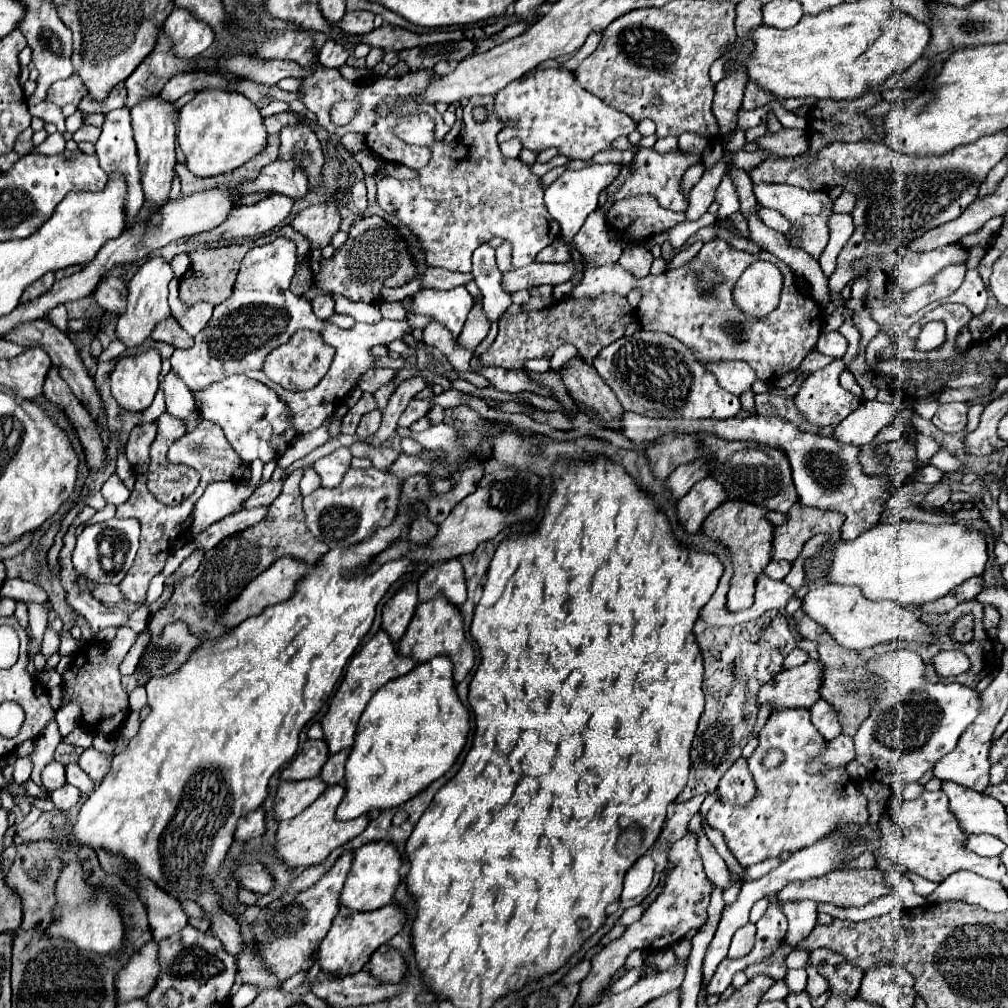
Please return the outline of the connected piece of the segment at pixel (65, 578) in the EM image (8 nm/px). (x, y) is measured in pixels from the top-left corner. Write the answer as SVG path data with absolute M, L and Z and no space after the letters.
M84 507L75 518L70 529L68 529L68 533L64 535L63 547L62 551L60 551L60 563L62 563L62 585L66 589L68 603L82 617L86 617L86 621L92 627L92 631L102 631L104 627L122 627L122 625L126 625L130 615L126 611L118 609L118 607L102 605L100 601L92 599L86 589L78 589L78 585L76 585L76 571L72 567L72 561L70 561L72 551L74 551L76 545L75 530L79 525L94 517L94 513L96 513L96 509Z

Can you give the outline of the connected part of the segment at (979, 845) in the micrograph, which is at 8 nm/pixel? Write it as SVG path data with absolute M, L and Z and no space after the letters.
M970 835L966 847L974 849L978 855L984 855L984 857L1000 855L1006 849L1006 845L998 837L992 837L992 835Z

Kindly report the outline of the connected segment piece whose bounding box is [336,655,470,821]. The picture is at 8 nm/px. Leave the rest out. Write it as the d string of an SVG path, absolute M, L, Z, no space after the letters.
M436 655L434 659L416 665L408 675L388 681L376 691L360 717L356 743L352 745L352 753L346 761L346 797L336 811L336 819L350 821L374 809L398 807L414 797L454 765L466 745L468 731L470 713L460 703L460 697L456 693L454 663L450 663L450 657Z

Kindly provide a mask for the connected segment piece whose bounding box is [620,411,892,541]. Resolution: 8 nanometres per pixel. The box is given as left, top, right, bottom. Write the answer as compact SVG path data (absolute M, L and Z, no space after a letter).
M624 411L620 421L620 433L626 435L632 441L652 441L666 433L696 433L696 431L708 431L724 441L756 441L774 449L780 449L792 467L792 479L800 497L802 505L818 507L818 509L830 509L846 515L846 523L842 525L842 541L852 541L858 535L862 535L866 529L876 525L880 521L882 511L886 509L890 495L890 479L884 477L868 477L862 471L862 465L858 461L860 447L848 445L842 441L836 441L836 437L824 437L818 433L806 433L800 431L796 425L792 425L788 419L770 415L750 415L746 419L730 417L730 419L652 419L640 413Z

